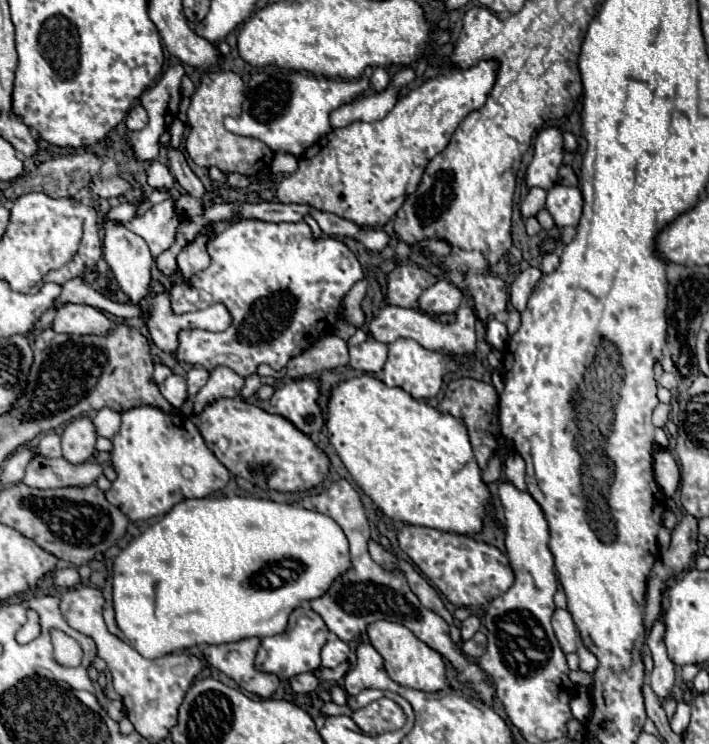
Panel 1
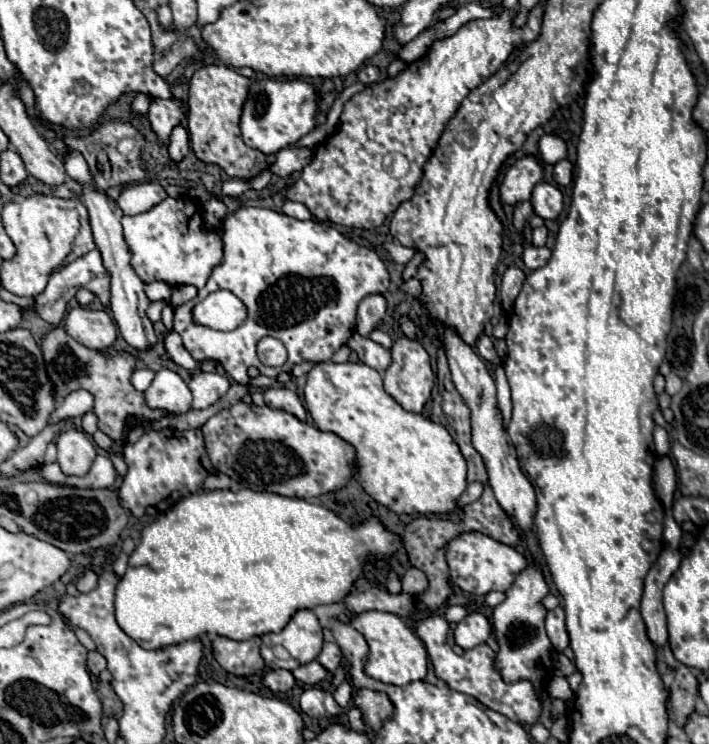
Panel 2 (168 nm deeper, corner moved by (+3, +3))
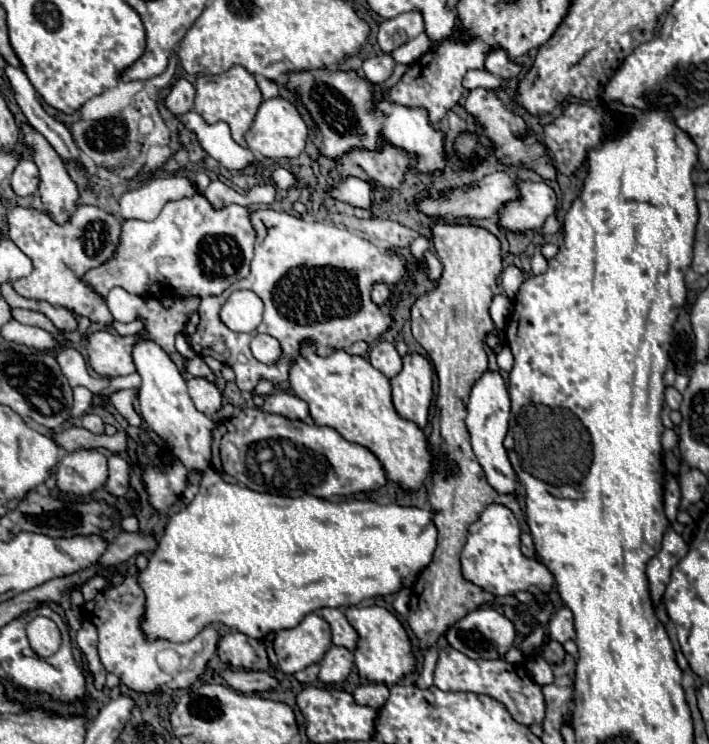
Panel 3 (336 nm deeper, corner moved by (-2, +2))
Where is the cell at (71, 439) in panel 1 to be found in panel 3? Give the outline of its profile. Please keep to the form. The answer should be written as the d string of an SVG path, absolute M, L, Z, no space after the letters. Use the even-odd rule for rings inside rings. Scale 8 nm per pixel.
M98 451L66 453L56 469L56 487L64 495L90 495L108 479L106 457Z

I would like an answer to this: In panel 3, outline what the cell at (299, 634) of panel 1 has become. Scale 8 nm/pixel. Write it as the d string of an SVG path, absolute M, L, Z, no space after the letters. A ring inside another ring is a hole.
M310 613L294 629L282 629L274 633L274 653L278 667L284 673L296 673L312 663L318 663L332 645L328 623Z

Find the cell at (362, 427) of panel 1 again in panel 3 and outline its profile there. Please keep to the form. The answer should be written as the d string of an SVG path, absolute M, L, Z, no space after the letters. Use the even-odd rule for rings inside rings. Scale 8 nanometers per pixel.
M306 339L300 343L300 353L290 363L288 381L292 391L310 407L310 417L316 425L336 429L346 441L354 441L370 449L384 465L390 481L406 489L416 489L432 475L432 455L428 441L420 427L402 419L390 397L390 379L370 365L360 355L350 355L344 349L334 349L330 355L320 357L316 345Z

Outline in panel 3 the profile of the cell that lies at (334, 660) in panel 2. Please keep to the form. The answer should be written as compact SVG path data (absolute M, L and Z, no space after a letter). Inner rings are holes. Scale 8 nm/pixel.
M330 647L324 659L320 661L320 673L318 679L326 685L330 683L342 683L348 673L352 671L354 665L354 655L346 647Z

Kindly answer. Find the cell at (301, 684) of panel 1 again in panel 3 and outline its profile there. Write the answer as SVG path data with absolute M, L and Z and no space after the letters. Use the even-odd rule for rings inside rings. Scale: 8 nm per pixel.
M224 669L220 673L220 677L226 681L226 685L230 685L234 691L240 693L258 693L258 691L266 691L278 685L278 681L274 677L270 677L266 671L230 671Z

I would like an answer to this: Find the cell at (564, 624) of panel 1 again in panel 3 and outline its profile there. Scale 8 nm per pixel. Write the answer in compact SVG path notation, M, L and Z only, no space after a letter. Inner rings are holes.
M562 607L554 613L554 617L550 619L550 629L548 635L552 639L556 639L558 643L564 643L568 639L574 639L574 621L572 621L572 611L568 607Z

